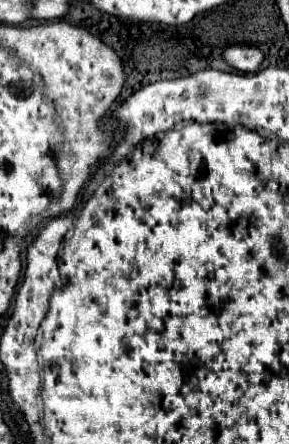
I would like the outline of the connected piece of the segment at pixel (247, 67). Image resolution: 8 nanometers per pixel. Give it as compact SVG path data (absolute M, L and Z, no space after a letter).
M229 45L221 53L223 61L241 73L255 73L261 67L263 53L251 45Z

